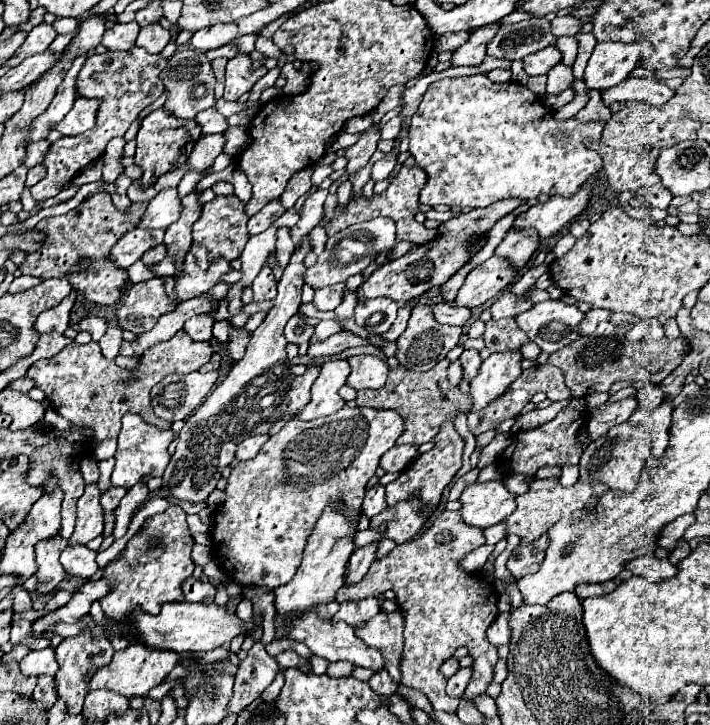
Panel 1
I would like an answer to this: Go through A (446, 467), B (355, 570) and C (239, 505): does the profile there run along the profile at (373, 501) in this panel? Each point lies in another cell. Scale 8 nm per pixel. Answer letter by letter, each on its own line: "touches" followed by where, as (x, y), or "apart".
A: touches (385, 496)
B: apart
C: touches (362, 501)

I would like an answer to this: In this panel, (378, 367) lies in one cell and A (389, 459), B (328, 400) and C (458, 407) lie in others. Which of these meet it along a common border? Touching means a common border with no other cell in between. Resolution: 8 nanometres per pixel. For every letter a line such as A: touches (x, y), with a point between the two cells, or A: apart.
A: apart
B: touches (350, 371)
C: touches (377, 388)

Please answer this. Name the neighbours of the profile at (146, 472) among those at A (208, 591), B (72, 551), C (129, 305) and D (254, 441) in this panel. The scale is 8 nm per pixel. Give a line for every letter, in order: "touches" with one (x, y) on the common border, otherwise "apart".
A: apart
B: apart
C: apart
D: apart

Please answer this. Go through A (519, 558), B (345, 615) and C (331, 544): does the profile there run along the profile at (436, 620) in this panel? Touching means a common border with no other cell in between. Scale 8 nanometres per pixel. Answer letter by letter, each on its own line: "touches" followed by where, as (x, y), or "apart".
A: apart
B: touches (358, 599)
C: touches (337, 591)

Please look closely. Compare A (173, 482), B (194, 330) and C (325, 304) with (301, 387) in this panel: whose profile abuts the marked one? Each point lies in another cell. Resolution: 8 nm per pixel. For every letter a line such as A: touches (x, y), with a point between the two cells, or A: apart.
A: touches (287, 396)
B: apart
C: apart

